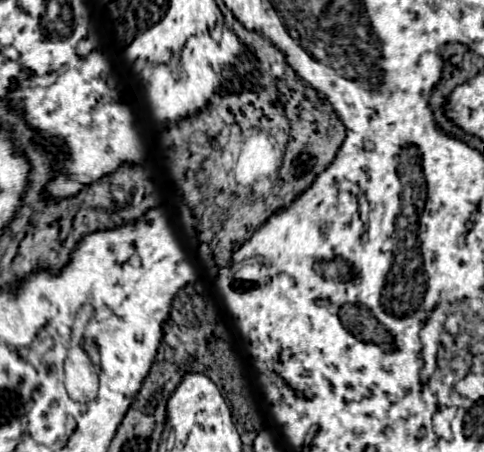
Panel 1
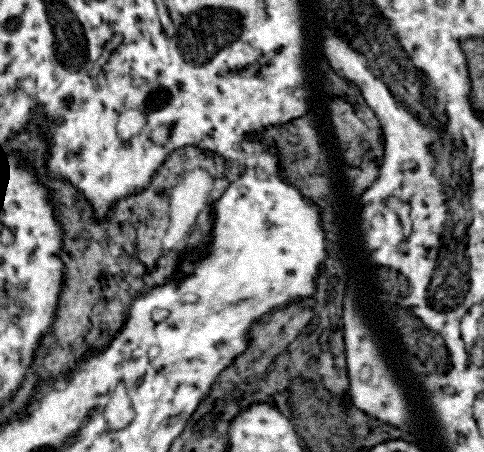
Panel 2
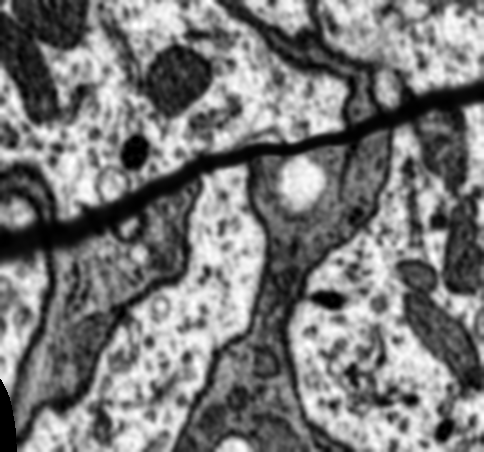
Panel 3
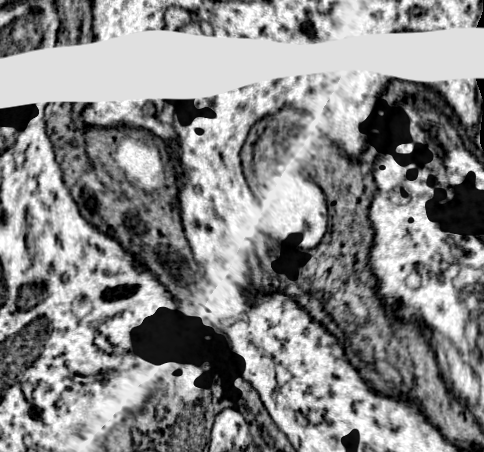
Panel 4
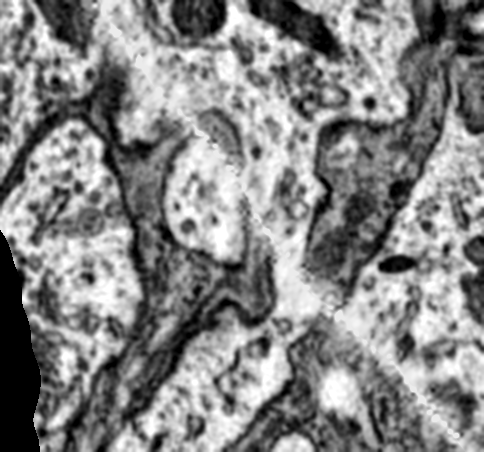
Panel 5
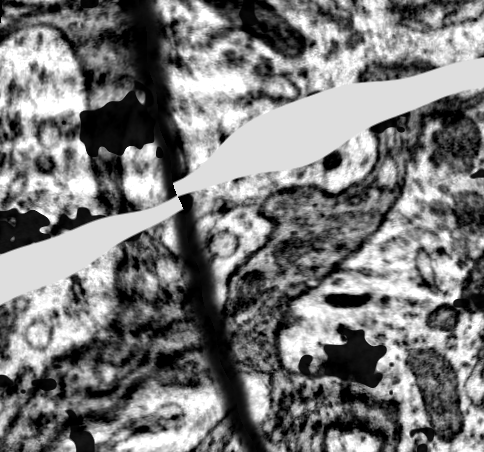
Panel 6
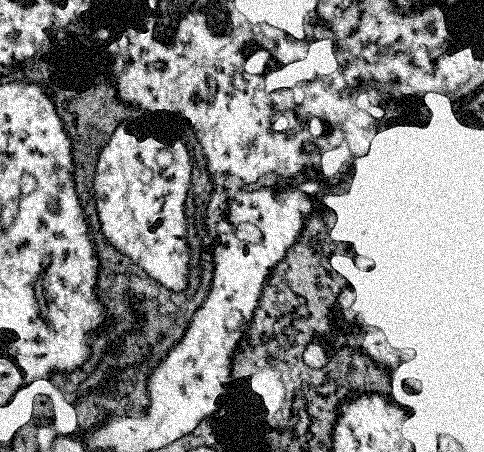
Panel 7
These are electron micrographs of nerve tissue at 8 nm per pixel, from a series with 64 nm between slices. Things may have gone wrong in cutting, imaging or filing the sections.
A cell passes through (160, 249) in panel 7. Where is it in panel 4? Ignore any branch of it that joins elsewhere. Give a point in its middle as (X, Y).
(296, 212)

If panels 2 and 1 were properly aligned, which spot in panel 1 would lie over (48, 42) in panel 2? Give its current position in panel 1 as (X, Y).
(34, 14)

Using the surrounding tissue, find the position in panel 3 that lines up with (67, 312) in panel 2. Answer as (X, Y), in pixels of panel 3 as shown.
(41, 310)

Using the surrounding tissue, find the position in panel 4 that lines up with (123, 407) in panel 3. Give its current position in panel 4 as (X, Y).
(322, 380)

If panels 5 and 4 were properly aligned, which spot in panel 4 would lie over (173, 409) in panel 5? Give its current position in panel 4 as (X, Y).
(329, 400)

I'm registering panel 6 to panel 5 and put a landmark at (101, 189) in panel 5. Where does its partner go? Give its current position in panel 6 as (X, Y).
(57, 126)

